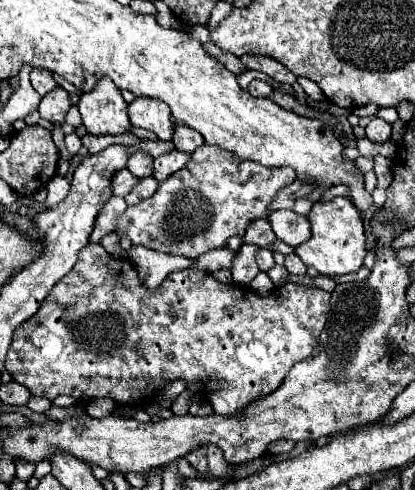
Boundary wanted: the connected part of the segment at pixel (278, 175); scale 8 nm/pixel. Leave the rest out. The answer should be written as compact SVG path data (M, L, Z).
M201 145L193 151L191 161L185 169L171 175L167 181L159 183L157 193L151 199L143 199L141 203L127 207L127 211L117 221L117 235L129 235L135 245L145 245L149 249L183 255L195 259L211 249L225 247L227 239L233 235L243 237L247 225L253 219L267 219L267 205L275 199L277 191L293 183L297 175L289 171L289 167L261 167L257 163L237 163L237 155L229 155L229 151L213 145Z

